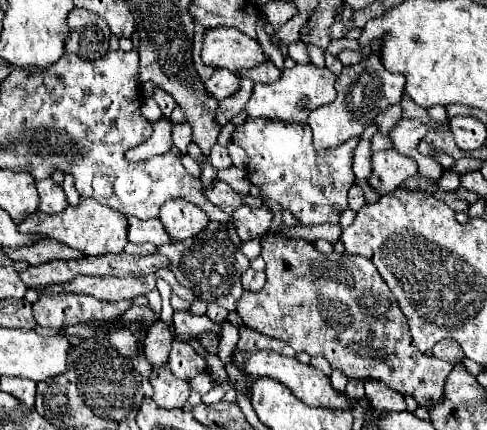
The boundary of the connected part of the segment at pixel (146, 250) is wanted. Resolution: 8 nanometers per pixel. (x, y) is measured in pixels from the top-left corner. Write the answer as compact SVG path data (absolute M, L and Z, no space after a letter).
M143 243L143 244L128 244L126 246L126 254L131 254L131 255L138 255L138 256L143 256L143 255L148 255L148 254L153 254L157 250L156 246L150 243Z

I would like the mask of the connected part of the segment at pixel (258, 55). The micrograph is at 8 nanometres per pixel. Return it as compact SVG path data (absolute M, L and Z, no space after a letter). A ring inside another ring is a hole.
M230 28L208 30L208 34L204 36L202 60L204 64L210 64L214 68L228 68L232 72L268 62L258 40Z

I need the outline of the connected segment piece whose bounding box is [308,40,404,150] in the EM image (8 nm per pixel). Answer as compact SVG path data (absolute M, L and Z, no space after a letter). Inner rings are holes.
M378 40L372 44L374 44L372 54L364 56L358 64L344 66L342 74L336 80L336 92L338 92L336 100L310 112L308 124L314 132L316 150L334 148L340 142L346 142L348 138L360 136L364 132L364 128L380 114L382 108L388 108L388 106L400 102L400 98L404 94L404 78L402 78L402 74L394 74L384 68L382 58L380 58L382 44L378 44Z

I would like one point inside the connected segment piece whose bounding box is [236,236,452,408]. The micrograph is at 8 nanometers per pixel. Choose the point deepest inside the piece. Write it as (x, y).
(322, 304)

